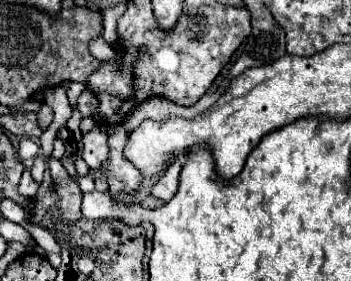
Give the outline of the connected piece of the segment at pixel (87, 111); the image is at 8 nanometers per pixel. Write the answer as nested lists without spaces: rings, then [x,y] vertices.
[[[85,89],[77,100],[77,108],[82,116],[92,116],[98,107],[97,98],[87,89]]]

